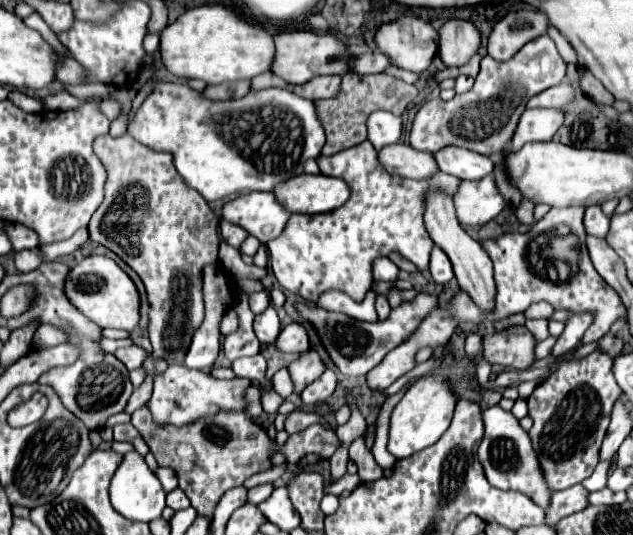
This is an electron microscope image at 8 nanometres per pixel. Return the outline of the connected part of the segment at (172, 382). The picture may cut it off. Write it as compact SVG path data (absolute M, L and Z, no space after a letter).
M147 358L143 362L143 370L147 376L153 376L153 394L149 400L149 410L159 424L175 424L183 426L189 422L195 422L197 418L205 414L215 414L217 410L245 410L243 402L243 390L251 384L245 378L233 378L233 380L217 380L207 372L191 370L183 364L169 364L169 368L161 374L155 372L155 362Z

